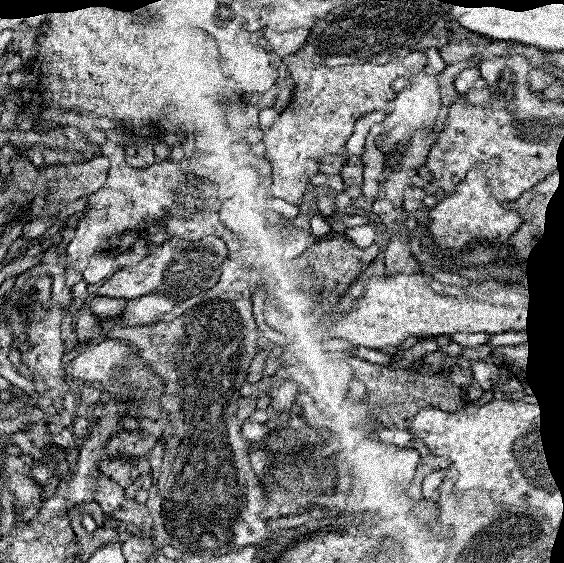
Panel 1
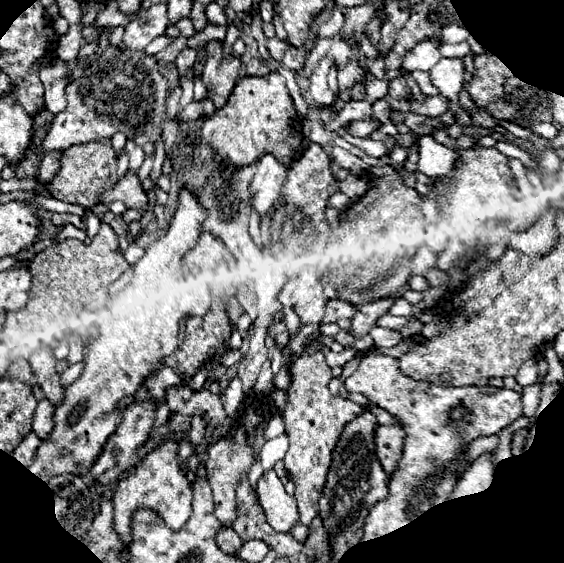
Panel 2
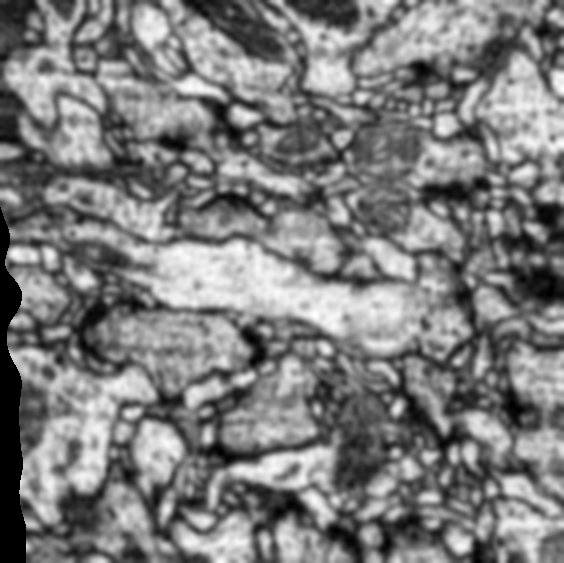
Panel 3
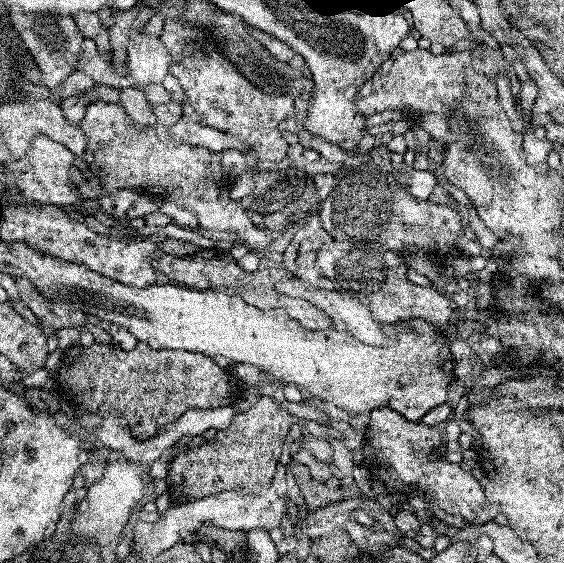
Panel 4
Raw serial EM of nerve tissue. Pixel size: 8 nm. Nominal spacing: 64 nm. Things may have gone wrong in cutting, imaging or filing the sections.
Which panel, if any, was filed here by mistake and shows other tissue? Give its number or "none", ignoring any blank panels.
none

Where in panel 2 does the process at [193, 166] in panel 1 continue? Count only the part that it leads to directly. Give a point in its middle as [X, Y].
[365, 312]

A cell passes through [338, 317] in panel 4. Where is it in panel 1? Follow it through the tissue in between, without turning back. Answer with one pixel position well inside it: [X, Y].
[145, 309]

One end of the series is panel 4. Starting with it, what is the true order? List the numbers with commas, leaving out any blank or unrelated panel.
4, 3, 2, 1

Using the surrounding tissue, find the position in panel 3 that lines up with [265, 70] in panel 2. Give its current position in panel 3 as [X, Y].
[465, 348]

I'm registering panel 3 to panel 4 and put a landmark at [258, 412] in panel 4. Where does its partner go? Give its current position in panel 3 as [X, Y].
[288, 372]

